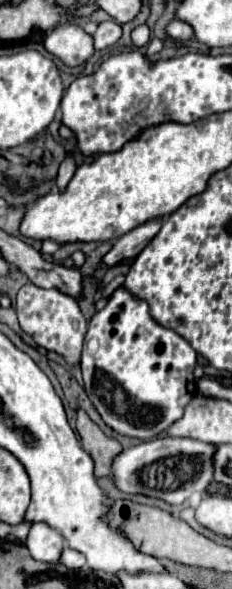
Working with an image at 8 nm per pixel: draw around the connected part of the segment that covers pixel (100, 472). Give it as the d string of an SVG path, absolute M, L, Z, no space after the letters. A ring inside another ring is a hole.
M85 411L77 413L77 433L81 437L83 449L93 457L95 461L95 475L97 477L109 477L113 459L123 451L121 443L113 437L107 437Z

